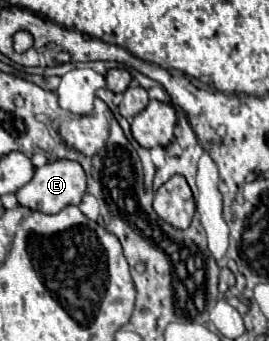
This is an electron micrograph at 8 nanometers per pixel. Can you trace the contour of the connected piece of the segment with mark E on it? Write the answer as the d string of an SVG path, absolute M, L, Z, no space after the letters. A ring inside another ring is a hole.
M53 161L43 167L39 167L33 175L33 179L17 191L17 201L23 207L29 207L33 211L41 213L59 213L67 205L79 205L85 195L85 173L83 167L75 161Z

